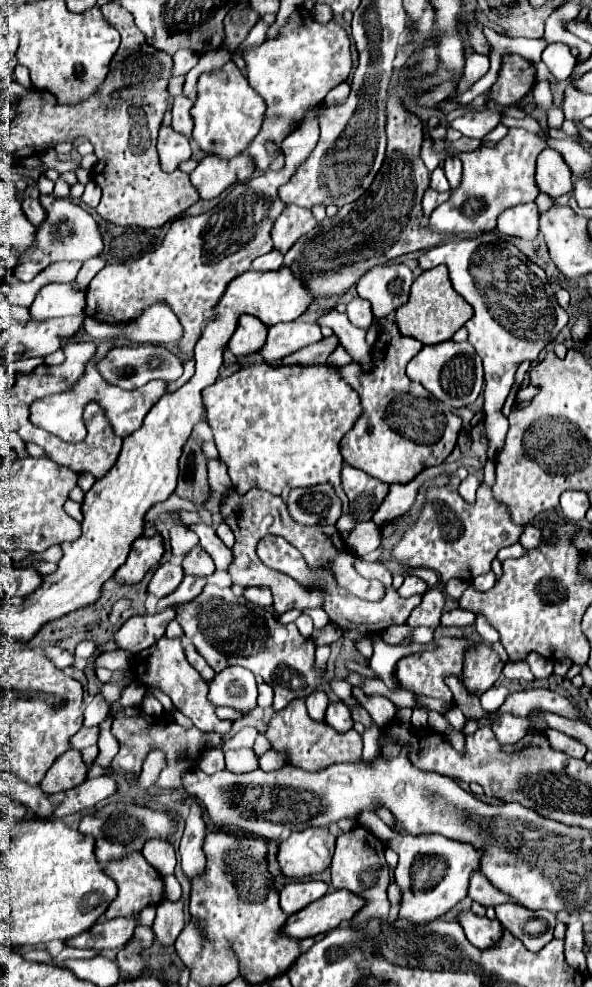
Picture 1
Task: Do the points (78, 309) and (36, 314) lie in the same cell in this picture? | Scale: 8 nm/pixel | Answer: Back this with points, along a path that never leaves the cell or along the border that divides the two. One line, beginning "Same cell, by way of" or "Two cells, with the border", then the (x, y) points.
Same cell, by way of (50, 299)

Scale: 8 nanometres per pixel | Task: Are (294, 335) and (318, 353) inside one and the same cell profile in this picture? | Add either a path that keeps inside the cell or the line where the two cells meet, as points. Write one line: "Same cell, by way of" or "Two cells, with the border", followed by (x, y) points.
Two cells, with the border (270, 364), (288, 358), (290, 355), (296, 354), (296, 351), (304, 350), (307, 346), (312, 346), (314, 343), (319, 343), (323, 338)

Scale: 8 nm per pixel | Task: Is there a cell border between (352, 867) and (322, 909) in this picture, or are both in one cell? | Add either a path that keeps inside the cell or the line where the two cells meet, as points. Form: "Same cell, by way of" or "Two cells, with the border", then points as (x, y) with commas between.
Two cells, with the border (329, 892), (346, 890), (349, 891), (349, 894), (357, 895), (357, 898), (365, 899), (365, 905), (356, 914), (353, 914), (348, 924)

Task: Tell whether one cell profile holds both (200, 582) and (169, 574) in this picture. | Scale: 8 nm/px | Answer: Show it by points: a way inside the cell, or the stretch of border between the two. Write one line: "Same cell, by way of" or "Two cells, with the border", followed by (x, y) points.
Two cells, with the border (159, 598), (171, 595), (180, 586), (180, 583), (182, 583), (182, 581), (184, 580), (184, 575)

